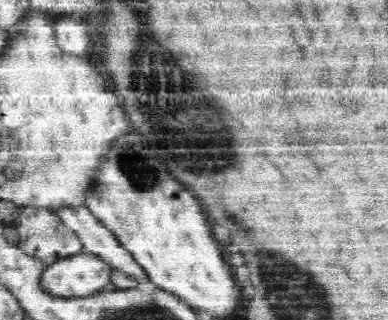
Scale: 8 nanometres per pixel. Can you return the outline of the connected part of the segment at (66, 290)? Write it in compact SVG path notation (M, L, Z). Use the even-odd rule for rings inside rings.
M78 253L54 264L43 274L43 286L56 296L88 296L112 285L112 266L101 256Z

